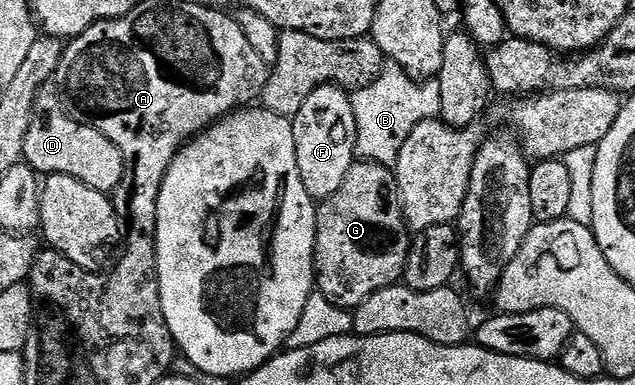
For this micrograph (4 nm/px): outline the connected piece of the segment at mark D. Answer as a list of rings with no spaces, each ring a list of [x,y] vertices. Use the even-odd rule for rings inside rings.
[[[46,95],[38,98],[31,126],[24,137],[22,160],[39,175],[64,173],[108,195],[118,190],[123,178],[123,152],[90,125],[78,125],[63,117],[62,107]]]

